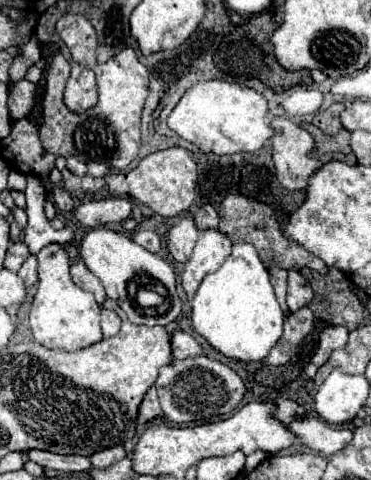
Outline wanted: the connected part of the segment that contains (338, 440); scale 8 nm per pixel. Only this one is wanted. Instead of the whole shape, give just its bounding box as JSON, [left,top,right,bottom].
[290,416,354,456]

